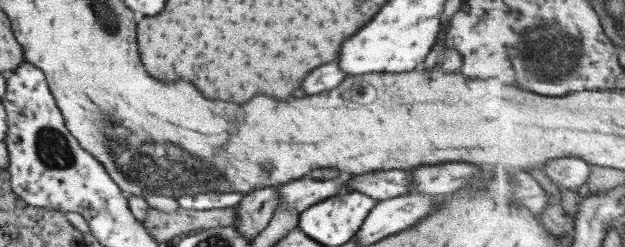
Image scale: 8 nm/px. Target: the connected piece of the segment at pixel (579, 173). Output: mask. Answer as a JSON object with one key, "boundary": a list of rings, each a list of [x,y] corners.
{"boundary":[[[560,158],[542,169],[560,190],[572,192],[578,192],[587,186],[593,171],[592,165],[580,158]]]}

